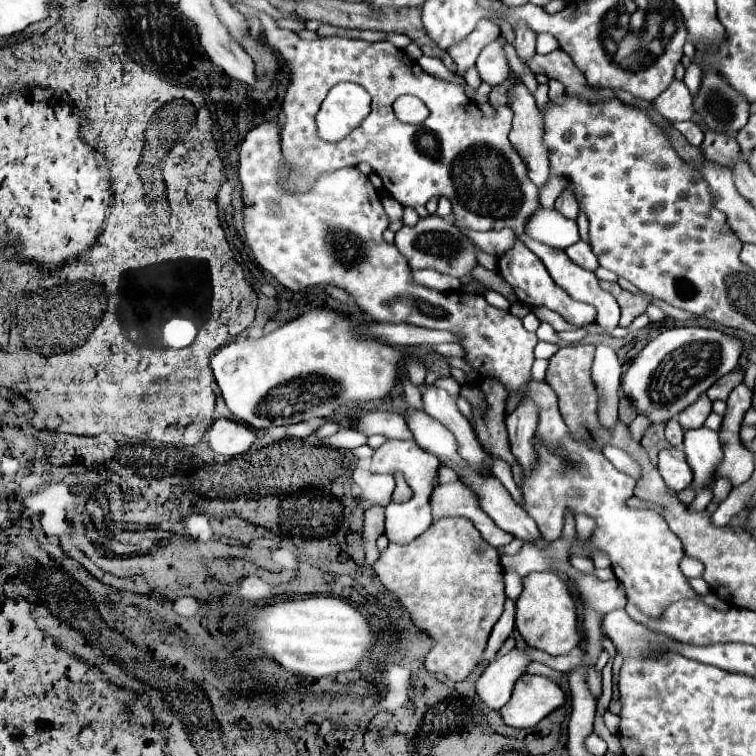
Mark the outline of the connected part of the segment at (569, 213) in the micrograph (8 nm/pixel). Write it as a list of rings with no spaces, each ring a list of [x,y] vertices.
[[[562,191],[562,195],[556,199],[556,211],[562,213],[566,219],[572,219],[572,221],[578,219],[580,209],[578,209],[578,203],[570,191]]]

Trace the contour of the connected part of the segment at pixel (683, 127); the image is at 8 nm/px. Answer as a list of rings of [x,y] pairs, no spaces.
[[[686,121],[686,123],[676,123],[674,129],[678,129],[692,145],[702,145],[704,141],[704,131],[696,121]]]

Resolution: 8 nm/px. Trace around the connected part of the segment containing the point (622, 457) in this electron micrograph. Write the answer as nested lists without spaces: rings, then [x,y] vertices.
[[[608,445],[608,447],[604,447],[602,453],[606,455],[606,459],[610,459],[610,463],[612,463],[616,469],[620,469],[620,471],[632,475],[634,479],[640,477],[640,467],[636,467],[636,461],[634,461],[626,451],[620,451],[618,447]]]

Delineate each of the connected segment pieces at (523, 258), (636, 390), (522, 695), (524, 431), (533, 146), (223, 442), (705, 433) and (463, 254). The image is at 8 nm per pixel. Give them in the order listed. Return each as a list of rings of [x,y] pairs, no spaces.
[[[518,239],[518,243],[514,243],[512,249],[508,249],[498,259],[498,271],[504,277],[504,281],[512,285],[512,289],[516,291],[516,297],[524,305],[548,307],[548,309],[560,313],[566,321],[570,321],[574,325],[586,325],[586,323],[592,323],[596,318],[596,309],[592,305],[588,305],[588,303],[574,301],[562,287],[558,287],[552,281],[552,277],[548,275],[548,269],[544,267],[544,263],[528,247],[524,247],[524,243],[520,239]]]
[[[676,327],[666,329],[652,339],[638,357],[622,373],[622,389],[638,413],[646,413],[650,423],[666,423],[684,407],[692,405],[704,391],[708,391],[724,373],[738,367],[744,341],[704,327]]]
[[[524,675],[518,679],[512,699],[500,709],[504,723],[512,727],[534,727],[566,703],[564,689],[548,677]]]
[[[524,399],[524,403],[520,403],[520,407],[512,415],[506,417],[506,427],[508,427],[508,435],[510,435],[510,443],[512,443],[512,453],[516,455],[516,459],[524,467],[526,475],[530,473],[532,461],[536,459],[530,437],[536,433],[538,411],[540,409],[536,407],[536,403],[532,399]]]
[[[510,75],[506,79],[506,85],[508,85],[506,95],[510,99],[510,109],[514,111],[514,123],[512,123],[514,127],[512,127],[512,135],[510,135],[512,145],[516,147],[524,165],[528,167],[528,177],[532,179],[532,183],[536,187],[542,187],[550,177],[550,167],[548,167],[548,157],[546,157],[548,151],[544,151],[544,143],[540,139],[540,135],[542,135],[542,131],[540,131],[540,111],[536,107],[536,101],[534,101],[532,93],[528,91],[528,87],[524,83],[518,83],[514,75]]]
[[[218,419],[212,423],[208,431],[210,447],[216,453],[228,455],[228,457],[246,453],[254,441],[256,441],[254,431],[248,429],[244,423],[236,423],[232,419]]]
[[[708,427],[684,431],[682,447],[686,453],[688,465],[694,471],[692,485],[698,489],[712,483],[716,467],[722,459],[722,443],[718,439],[718,431],[712,431]]]
[[[438,215],[420,219],[414,227],[404,225],[396,233],[396,247],[408,259],[412,269],[436,269],[440,273],[448,273],[458,279],[464,275],[470,275],[472,267],[478,263],[476,245],[470,243],[468,237],[464,237],[456,225],[450,225],[450,221],[446,221]]]

